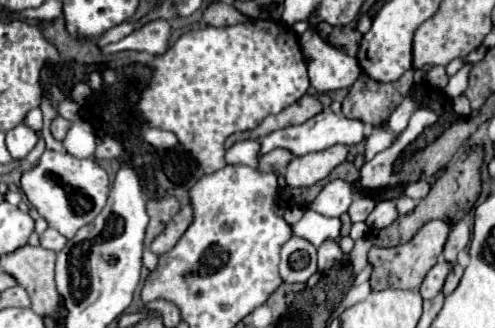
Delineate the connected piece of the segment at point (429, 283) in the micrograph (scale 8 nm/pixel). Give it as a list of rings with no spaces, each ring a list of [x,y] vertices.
[[[438,258],[436,266],[432,266],[432,270],[424,276],[424,280],[422,280],[422,284],[420,284],[420,296],[426,298],[426,300],[428,300],[428,298],[434,298],[434,296],[442,290],[444,278],[448,276],[450,268],[452,268],[452,264],[448,264],[448,262],[444,262],[442,258]]]

